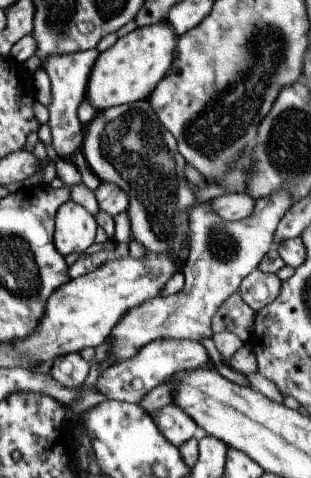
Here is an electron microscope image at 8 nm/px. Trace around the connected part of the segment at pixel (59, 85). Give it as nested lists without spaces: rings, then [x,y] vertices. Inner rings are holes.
[[[95,48],[77,53],[53,55],[53,57],[47,57],[47,61],[42,64],[44,71],[50,78],[51,94],[53,95],[53,99],[50,99],[46,104],[49,110],[48,125],[51,129],[52,145],[58,155],[57,157],[62,160],[67,161],[77,149],[82,147],[85,125],[80,123],[77,118],[77,108],[86,99],[85,93],[87,93],[91,69],[93,69],[99,54],[100,52]]]

